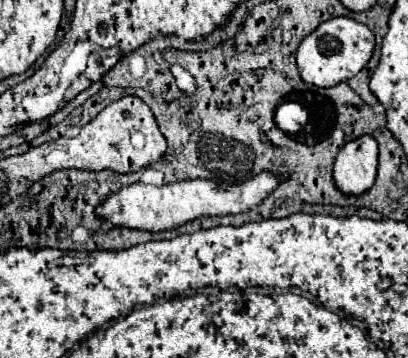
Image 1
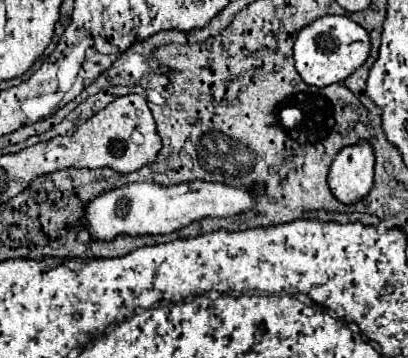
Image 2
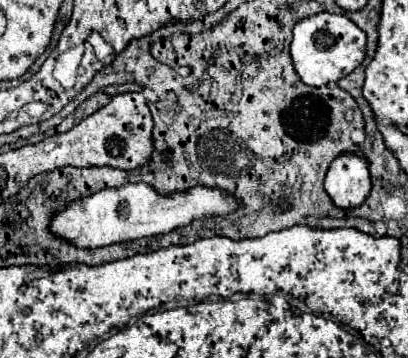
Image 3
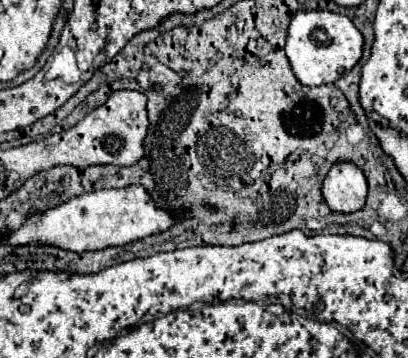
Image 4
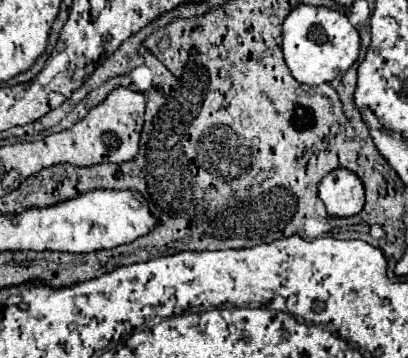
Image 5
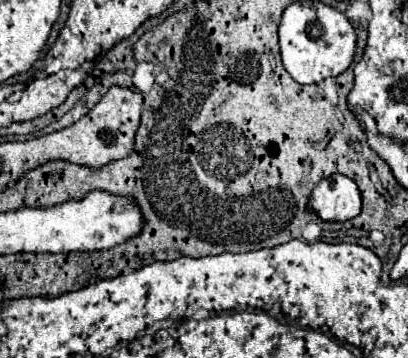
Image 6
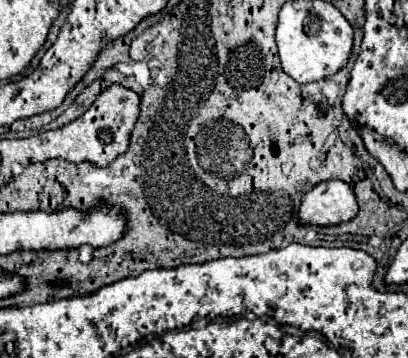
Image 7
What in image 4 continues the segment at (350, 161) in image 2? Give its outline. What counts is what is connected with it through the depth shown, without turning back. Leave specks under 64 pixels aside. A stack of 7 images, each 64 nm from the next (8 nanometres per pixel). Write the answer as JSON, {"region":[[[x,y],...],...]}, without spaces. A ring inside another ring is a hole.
{"region":[[[338,162],[330,168],[322,184],[322,196],[332,212],[362,210],[368,194],[368,184],[362,170],[350,162]]]}

